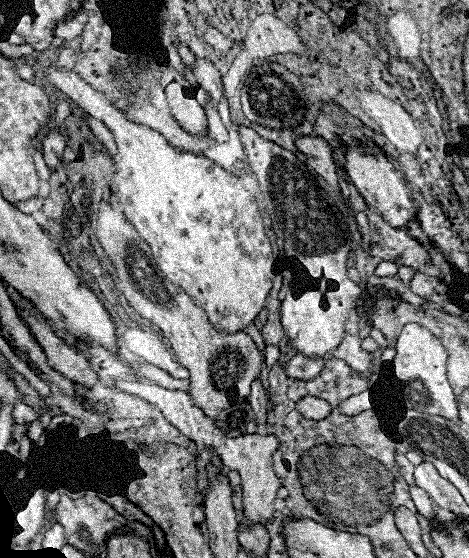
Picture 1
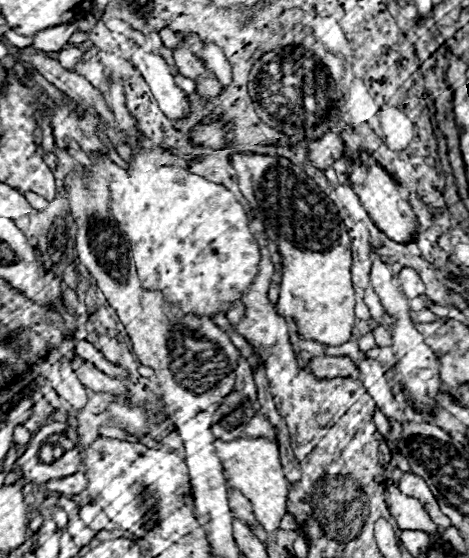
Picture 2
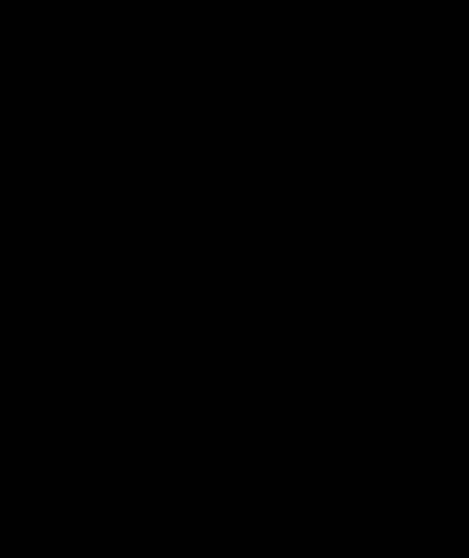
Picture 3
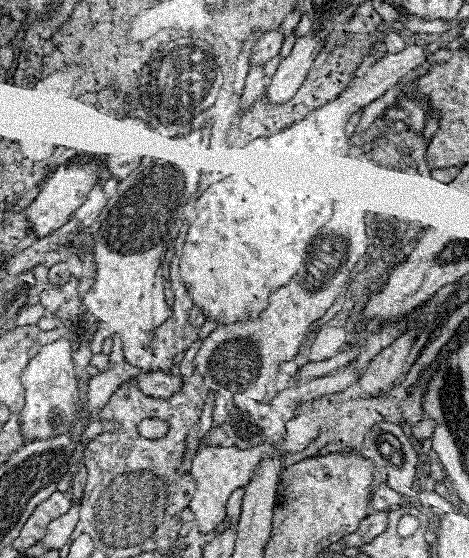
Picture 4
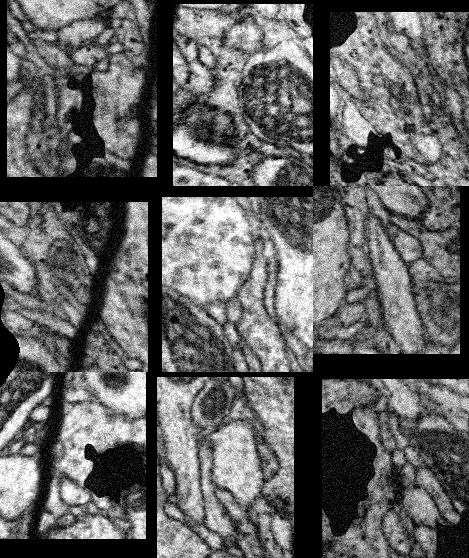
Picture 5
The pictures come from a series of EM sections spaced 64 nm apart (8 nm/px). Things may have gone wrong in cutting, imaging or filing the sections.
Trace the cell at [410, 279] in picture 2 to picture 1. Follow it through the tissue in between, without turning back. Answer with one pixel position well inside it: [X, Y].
[423, 285]

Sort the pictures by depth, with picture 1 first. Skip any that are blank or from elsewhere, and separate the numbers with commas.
1, 4, 2, 5

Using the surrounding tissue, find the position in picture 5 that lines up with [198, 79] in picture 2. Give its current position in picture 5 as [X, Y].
[193, 90]

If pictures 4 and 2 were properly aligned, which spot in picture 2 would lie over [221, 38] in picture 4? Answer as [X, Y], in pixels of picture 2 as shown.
[249, 55]

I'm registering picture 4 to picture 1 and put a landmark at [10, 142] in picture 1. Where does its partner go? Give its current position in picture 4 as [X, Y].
[456, 120]

